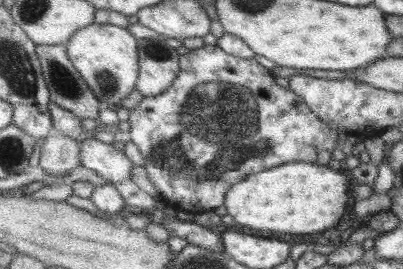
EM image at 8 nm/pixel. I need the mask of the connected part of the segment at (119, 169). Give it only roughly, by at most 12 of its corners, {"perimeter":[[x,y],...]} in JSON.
{"perimeter":[[81,138],[82,166],[113,183],[131,178],[123,150]]}

